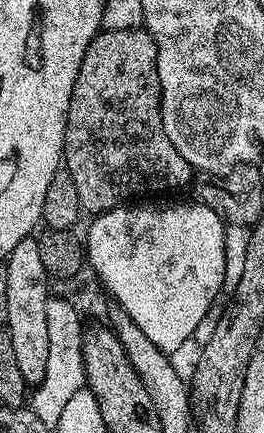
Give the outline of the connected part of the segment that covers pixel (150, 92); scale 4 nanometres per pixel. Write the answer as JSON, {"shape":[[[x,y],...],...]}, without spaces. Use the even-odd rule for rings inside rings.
{"shape":[[[140,26],[131,29],[119,29],[118,31],[102,30],[87,45],[87,53],[83,53],[83,65],[79,65],[79,73],[75,77],[75,85],[71,89],[71,101],[69,112],[65,122],[65,153],[63,156],[63,169],[71,177],[75,184],[75,193],[79,193],[82,212],[100,213],[110,211],[112,207],[120,207],[126,201],[134,197],[145,197],[148,191],[173,191],[176,187],[185,187],[189,178],[195,175],[194,168],[189,166],[188,161],[171,145],[171,137],[163,129],[161,120],[161,86],[159,85],[159,73],[157,72],[157,43],[149,35],[148,31]]]}

